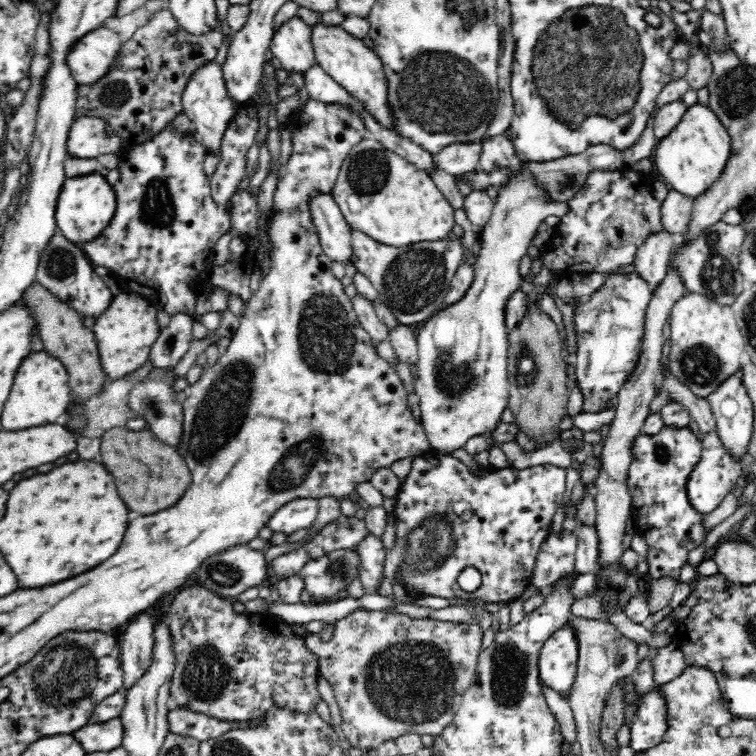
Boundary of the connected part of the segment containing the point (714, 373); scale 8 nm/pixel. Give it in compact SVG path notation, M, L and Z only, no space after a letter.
M686 294L677 300L669 314L670 373L696 396L706 398L736 370L745 351L742 335L731 306L716 304L700 294Z

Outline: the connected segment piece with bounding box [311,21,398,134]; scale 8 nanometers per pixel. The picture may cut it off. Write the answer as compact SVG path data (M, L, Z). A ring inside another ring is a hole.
M321 21L311 26L311 41L317 64L357 102L362 102L365 110L378 123L398 134L388 105L388 82L383 64L373 49L366 47L362 39L350 35L341 25L327 26Z

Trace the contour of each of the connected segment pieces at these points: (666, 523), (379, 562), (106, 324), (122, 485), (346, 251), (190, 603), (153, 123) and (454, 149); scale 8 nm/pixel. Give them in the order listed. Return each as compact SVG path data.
M664 425L658 434L638 434L634 438L632 452L633 463L628 468L628 491L632 495L633 504L631 518L636 525L636 534L644 536L648 545L648 556L645 559L649 565L648 573L653 580L670 577L678 583L682 568L689 564L688 553L698 548L706 538L706 530L702 525L706 513L702 513L690 505L686 490L691 472L694 470L694 466L700 462L700 456L702 456L701 440L692 433L688 426L672 428Z
M368 532L366 538L360 540L352 550L357 550L361 556L359 580L364 592L368 595L377 594L384 579L384 564L388 551L380 538L371 532Z
M127 292L114 296L108 308L97 316L93 333L106 376L113 379L127 378L128 374L140 368L150 358L150 348L161 331L156 313L156 307L145 298Z
M126 426L109 428L101 436L100 450L102 450L102 462L108 468L108 472L114 476L118 492L126 506L132 510L132 516L148 516L155 512L170 508L170 505L176 504L177 500L183 495L183 492L190 486L191 472L187 467L185 460L180 456L176 447L162 442L147 427L141 431L132 431Z
M318 193L309 200L310 217L324 253L344 266L352 262L351 228L332 193Z
M198 585L178 590L167 604L165 620L171 629L176 655L170 688L171 705L228 722L258 720L272 706L306 713L315 710L322 699L317 690L318 658L306 646L305 638L296 635L290 624L270 613L236 614L232 607L234 601Z
M164 10L156 12L135 33L122 44L117 59L113 62L110 72L104 78L100 78L92 86L78 86L78 100L76 100L76 117L92 116L102 118L110 123L117 136L120 136L129 146L136 146L149 142L152 137L157 136L170 121L176 119L183 113L182 94L194 72L209 60L214 59L218 48L222 44L222 27L220 21L207 33L194 35L182 25L178 25L172 11Z
M455 143L446 146L435 156L435 162L444 172L451 175L461 175L463 172L476 170L482 155L482 144Z

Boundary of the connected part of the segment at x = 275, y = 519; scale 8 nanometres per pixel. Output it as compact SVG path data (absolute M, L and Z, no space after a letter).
M299 498L277 508L267 525L273 532L291 535L301 528L309 528L317 516L318 499Z

